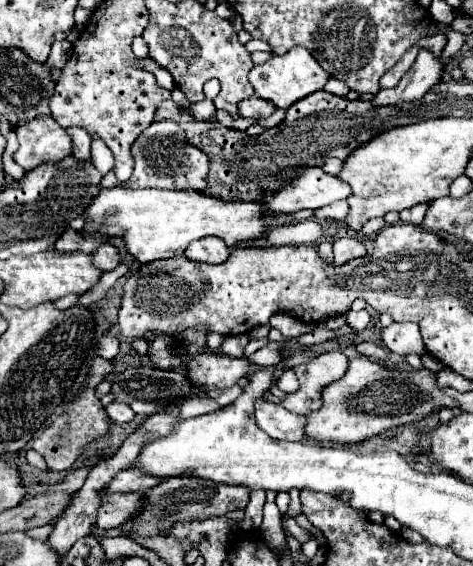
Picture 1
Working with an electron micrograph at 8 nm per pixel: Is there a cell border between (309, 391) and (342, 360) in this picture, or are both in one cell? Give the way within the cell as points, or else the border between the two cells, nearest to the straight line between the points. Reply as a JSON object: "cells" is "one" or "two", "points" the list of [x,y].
{"cells":"one","points":[[323,374]]}

